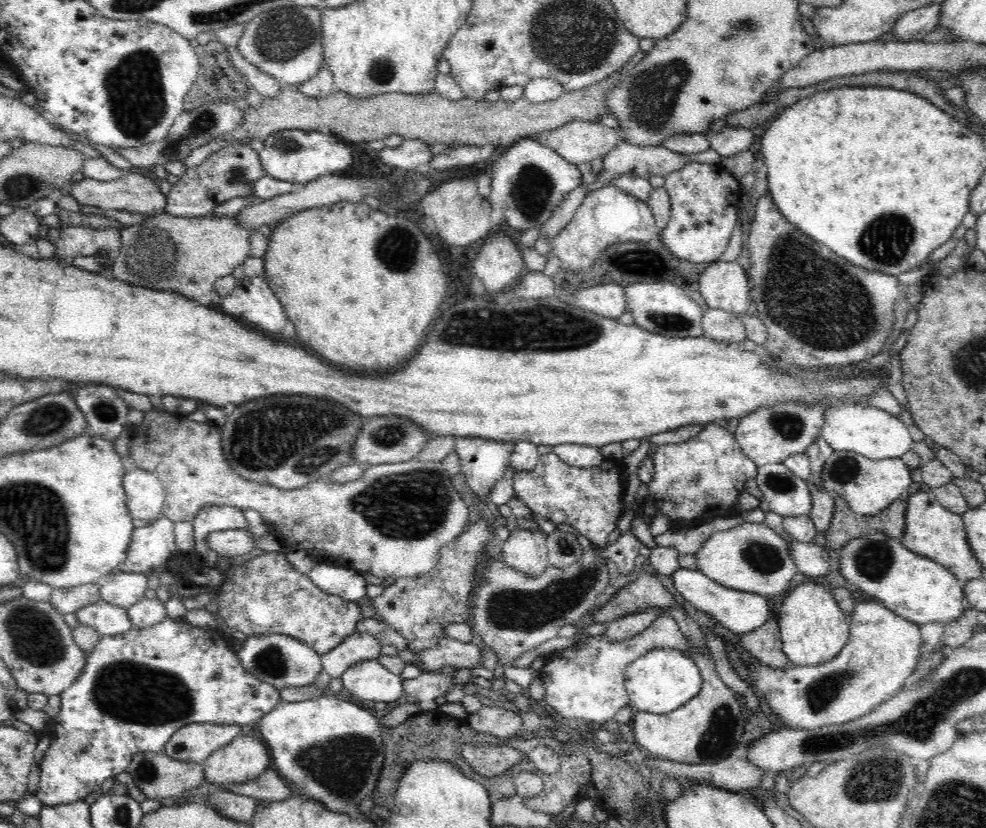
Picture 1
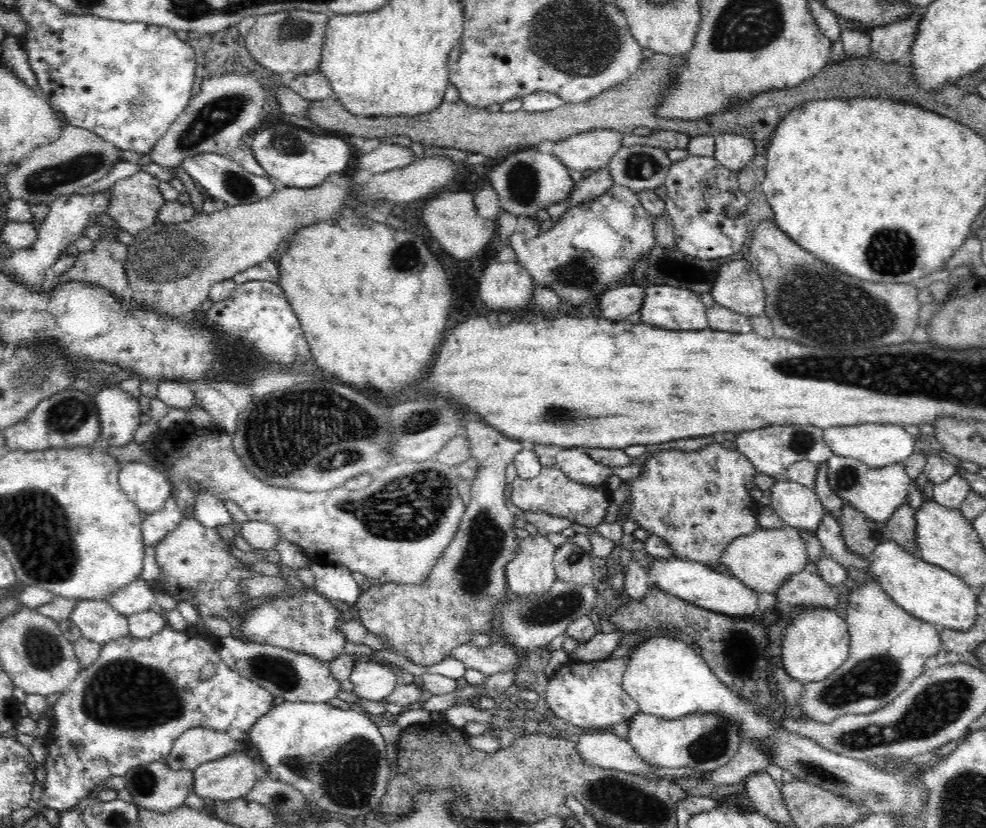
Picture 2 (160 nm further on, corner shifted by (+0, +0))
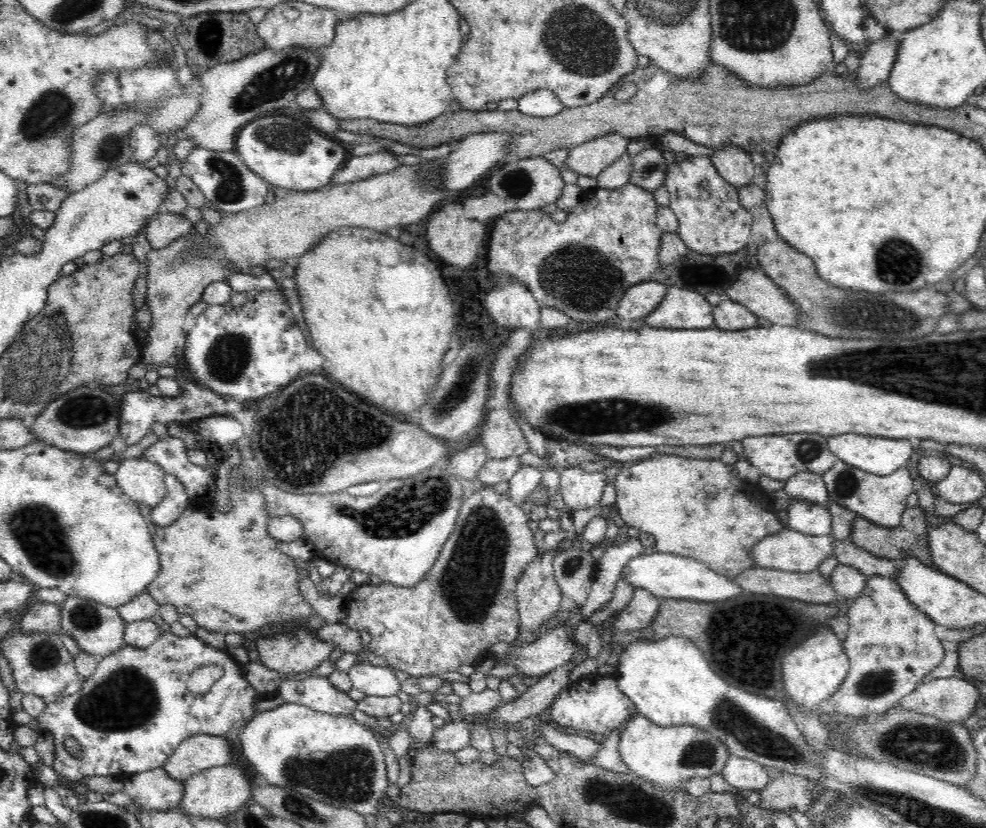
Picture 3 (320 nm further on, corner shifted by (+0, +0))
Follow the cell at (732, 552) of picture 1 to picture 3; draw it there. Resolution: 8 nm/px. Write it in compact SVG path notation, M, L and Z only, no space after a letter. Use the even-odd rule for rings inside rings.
M787 527L776 534L768 535L768 538L752 546L754 567L784 570L789 573L807 573L818 570L818 566L826 558L834 556L834 540L832 535L812 536Z

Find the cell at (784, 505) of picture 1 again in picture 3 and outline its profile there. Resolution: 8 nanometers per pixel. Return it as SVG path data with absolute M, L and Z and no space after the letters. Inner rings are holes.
M790 501L787 526L812 536L830 535L832 515L824 505L806 501Z

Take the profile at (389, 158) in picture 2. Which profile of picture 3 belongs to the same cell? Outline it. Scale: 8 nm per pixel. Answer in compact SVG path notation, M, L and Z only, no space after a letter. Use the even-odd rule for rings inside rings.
M380 151L364 156L352 156L344 166L337 170L329 186L340 186L340 184L348 184L392 172L398 168L400 164L395 155L391 151Z

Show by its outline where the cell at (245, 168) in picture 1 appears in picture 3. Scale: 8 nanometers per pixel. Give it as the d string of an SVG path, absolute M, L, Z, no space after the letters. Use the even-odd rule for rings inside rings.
M160 212L146 226L145 235L151 248L160 250L194 229L183 214Z

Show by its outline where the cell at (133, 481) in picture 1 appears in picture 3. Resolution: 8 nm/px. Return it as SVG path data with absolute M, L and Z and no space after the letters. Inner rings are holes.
M141 457L123 460L114 475L118 486L136 503L154 508L166 496L165 472L149 460Z

